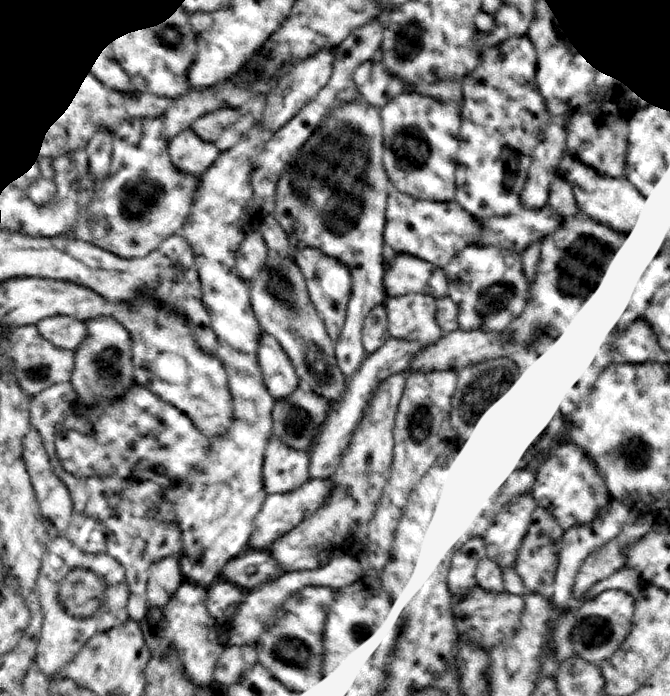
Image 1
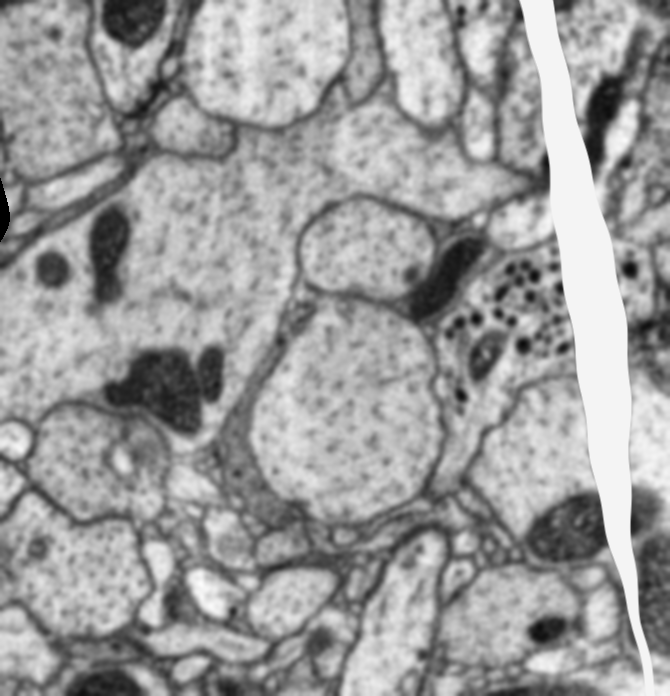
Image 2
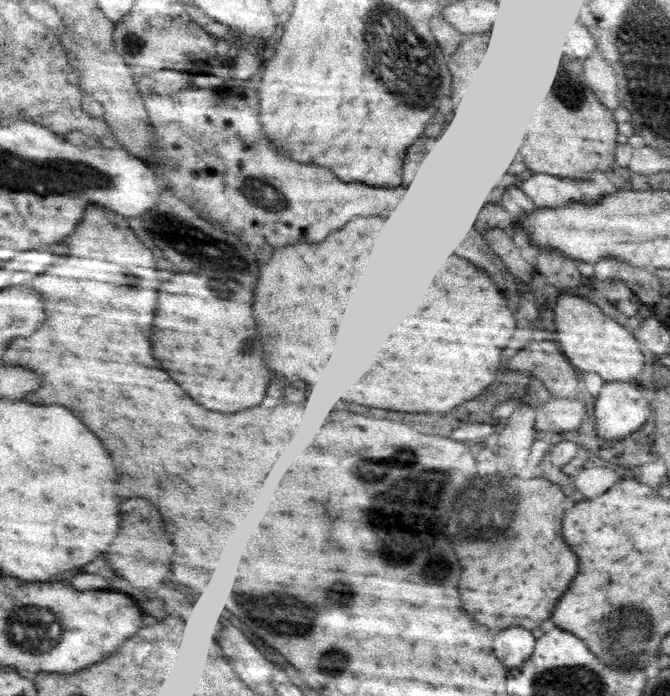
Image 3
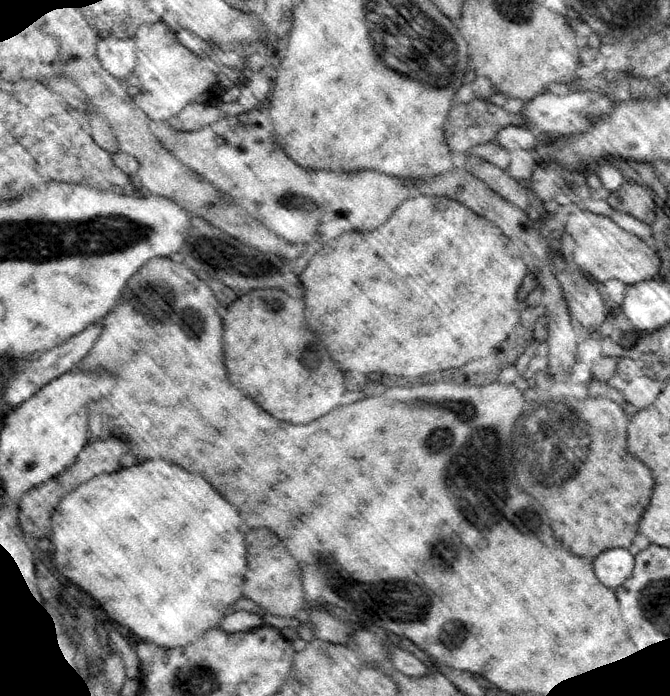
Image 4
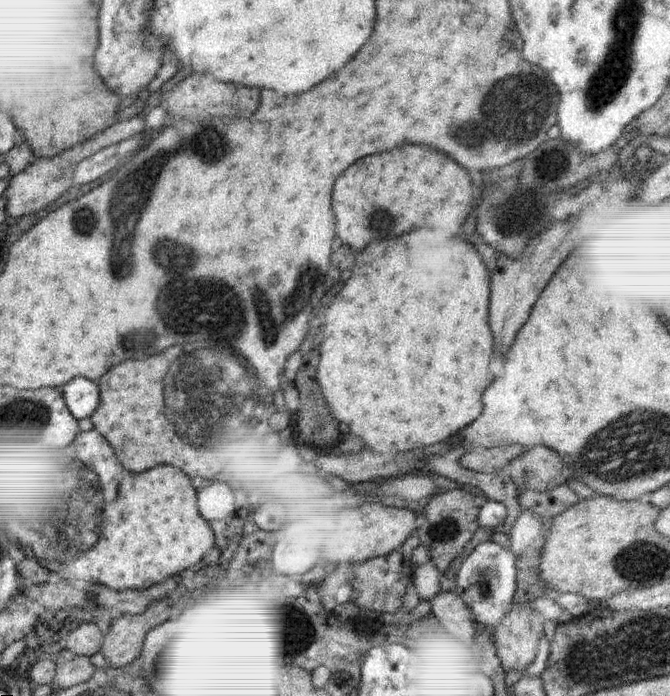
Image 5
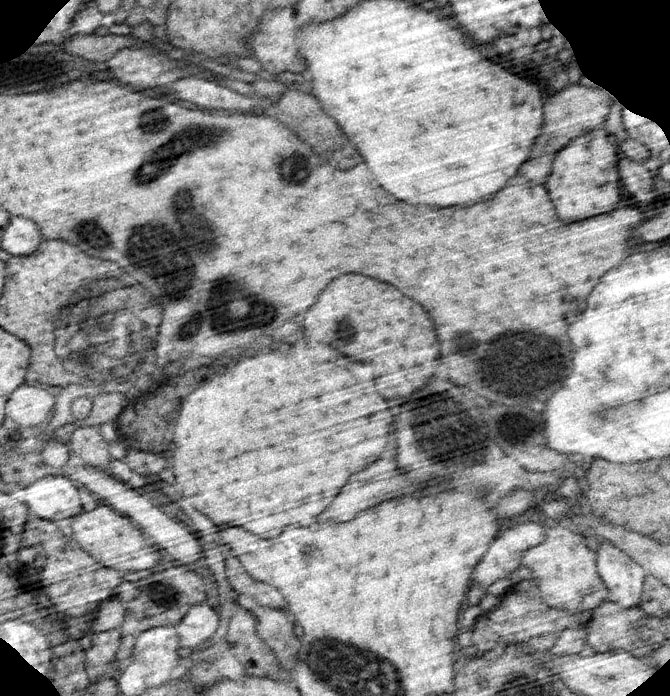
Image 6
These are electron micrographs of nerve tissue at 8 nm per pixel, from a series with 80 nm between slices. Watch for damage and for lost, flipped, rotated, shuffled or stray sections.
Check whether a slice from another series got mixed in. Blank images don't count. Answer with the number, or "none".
1

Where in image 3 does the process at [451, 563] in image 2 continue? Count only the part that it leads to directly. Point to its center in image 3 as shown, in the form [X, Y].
[550, 191]

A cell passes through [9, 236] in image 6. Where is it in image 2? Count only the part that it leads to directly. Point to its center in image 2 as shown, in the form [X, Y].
[14, 442]

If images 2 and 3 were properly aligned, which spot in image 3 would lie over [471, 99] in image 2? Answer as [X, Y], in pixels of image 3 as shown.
[22, 272]

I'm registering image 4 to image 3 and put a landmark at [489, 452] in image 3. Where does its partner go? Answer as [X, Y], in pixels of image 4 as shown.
[539, 388]

